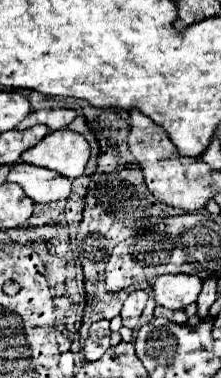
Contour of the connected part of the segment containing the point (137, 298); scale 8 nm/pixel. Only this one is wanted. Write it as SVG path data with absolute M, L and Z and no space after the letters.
M144 290L130 292L130 296L126 298L126 302L122 306L122 314L120 314L126 328L130 328L130 330L136 330L138 328L138 320L142 316L142 310L146 306L146 300L148 300L148 294Z

